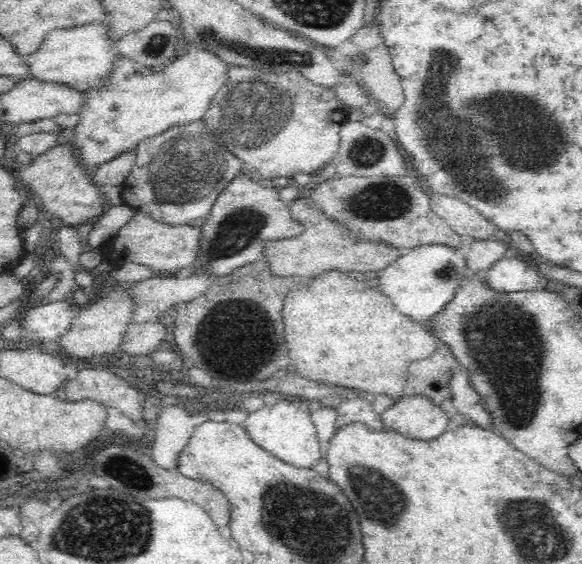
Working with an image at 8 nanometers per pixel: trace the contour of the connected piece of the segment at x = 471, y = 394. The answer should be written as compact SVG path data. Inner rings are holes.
M456 370L450 378L450 389L452 389L450 400L458 413L464 418L471 418L478 427L492 428L493 422L490 411L480 402L480 396L470 384L468 374L463 370Z

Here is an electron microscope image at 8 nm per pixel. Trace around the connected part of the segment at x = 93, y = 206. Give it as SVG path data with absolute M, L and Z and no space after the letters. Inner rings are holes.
M64 139L42 156L32 160L28 168L18 170L18 175L14 173L22 186L34 193L40 211L44 210L46 213L39 212L38 221L42 222L44 217L58 218L63 225L77 227L93 222L105 213L105 208L100 208L103 204L100 190L77 160L76 153L74 146Z

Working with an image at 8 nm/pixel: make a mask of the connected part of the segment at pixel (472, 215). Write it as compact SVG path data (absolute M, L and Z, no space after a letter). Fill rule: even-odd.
M432 194L429 198L430 209L434 214L443 218L448 226L460 236L489 240L497 230L493 222L486 220L474 207L463 200L452 198L452 196L438 196L438 194Z

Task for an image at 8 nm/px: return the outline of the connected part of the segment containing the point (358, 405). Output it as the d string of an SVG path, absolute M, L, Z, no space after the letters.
M365 395L341 402L337 408L337 427L347 426L351 424L350 422L361 422L374 431L384 430L382 417L374 411L373 407L371 397Z

